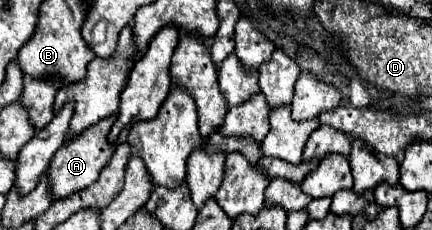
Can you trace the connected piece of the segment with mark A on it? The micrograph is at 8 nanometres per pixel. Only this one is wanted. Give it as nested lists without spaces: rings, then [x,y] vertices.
[[[117,114],[115,116],[109,116],[105,120],[99,120],[97,124],[85,128],[85,132],[77,134],[75,138],[67,138],[63,142],[63,146],[55,152],[53,160],[51,160],[51,168],[49,168],[49,180],[51,180],[51,192],[53,192],[53,198],[67,198],[87,186],[91,186],[97,178],[99,178],[99,172],[101,168],[111,160],[113,152],[115,152],[115,146],[119,146],[123,142],[123,138],[117,138],[117,144],[109,142],[109,132],[111,132],[111,126],[115,122]]]

